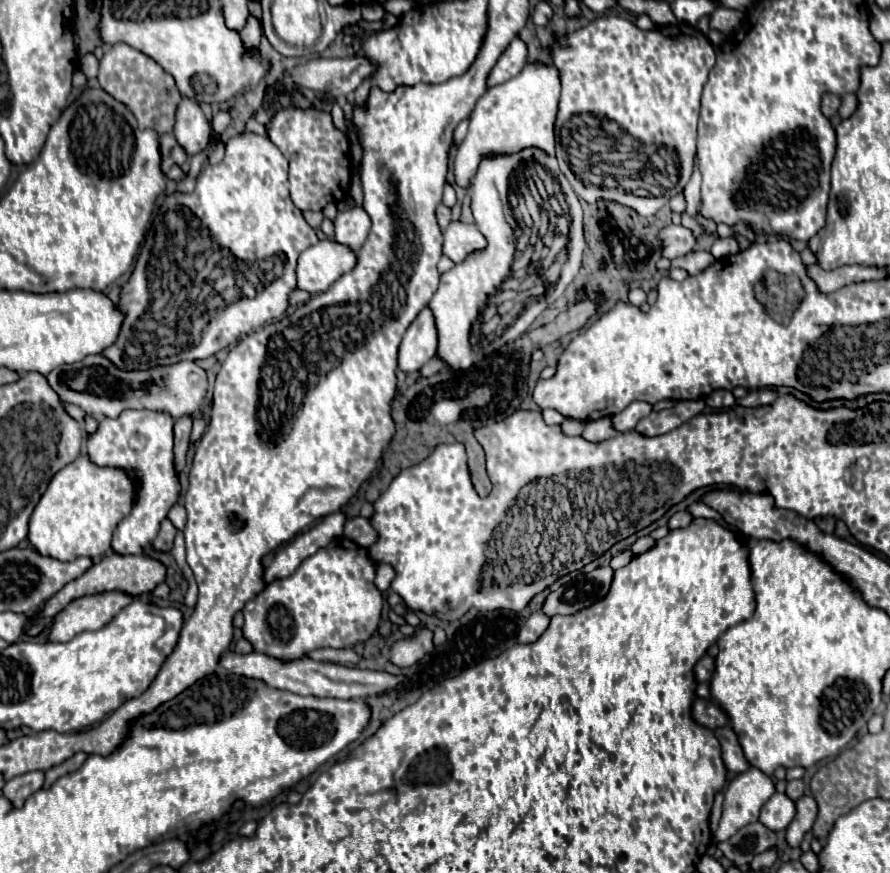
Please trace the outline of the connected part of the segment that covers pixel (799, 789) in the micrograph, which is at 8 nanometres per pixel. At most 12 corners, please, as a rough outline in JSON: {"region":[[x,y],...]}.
{"region":[[788,780],[786,796],[798,800],[804,794],[802,780]]}

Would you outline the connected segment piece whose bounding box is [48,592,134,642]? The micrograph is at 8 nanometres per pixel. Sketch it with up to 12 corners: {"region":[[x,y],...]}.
{"region":[[122,592],[76,598],[52,618],[48,640],[106,626],[132,600]]}

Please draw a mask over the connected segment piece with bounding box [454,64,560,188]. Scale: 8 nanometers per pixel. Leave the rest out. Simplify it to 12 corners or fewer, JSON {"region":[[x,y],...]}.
{"region":[[526,64],[476,102],[454,158],[470,186],[480,160],[554,156],[556,68]]}

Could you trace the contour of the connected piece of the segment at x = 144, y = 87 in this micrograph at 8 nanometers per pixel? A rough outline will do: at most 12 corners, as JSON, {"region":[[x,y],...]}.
{"region":[[128,44],[100,60],[102,90],[140,128],[172,132],[174,78]]}

